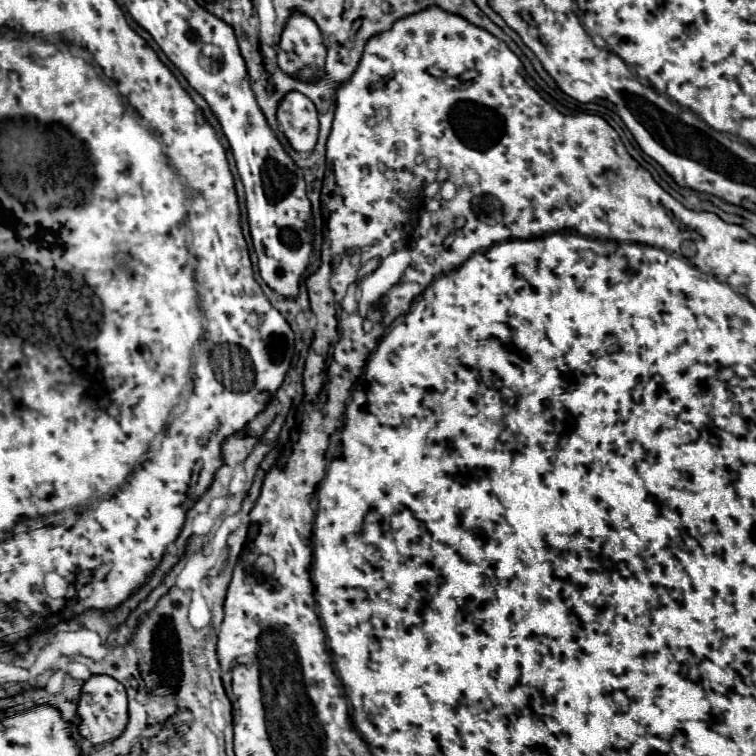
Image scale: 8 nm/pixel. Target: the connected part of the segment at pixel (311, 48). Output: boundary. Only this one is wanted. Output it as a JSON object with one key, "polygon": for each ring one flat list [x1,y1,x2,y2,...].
{"polygon":[[295,13,281,35,277,51,279,67,291,77,311,81,323,76,326,55,327,48,317,23]]}

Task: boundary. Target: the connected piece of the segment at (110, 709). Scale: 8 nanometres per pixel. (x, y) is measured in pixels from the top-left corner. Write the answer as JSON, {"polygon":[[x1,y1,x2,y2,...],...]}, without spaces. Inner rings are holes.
{"polygon":[[91,675,91,679,85,681,83,685,81,699,77,705,77,715,81,719,77,727,83,739,91,741,93,745,105,745,109,741,115,741,125,731,125,725,129,721,125,687,109,675]]}

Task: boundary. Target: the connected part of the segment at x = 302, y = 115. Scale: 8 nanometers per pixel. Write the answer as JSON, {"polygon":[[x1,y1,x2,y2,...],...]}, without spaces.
{"polygon":[[297,91,283,97,277,109,277,121,295,151,313,151,319,133,319,113,315,105]]}

